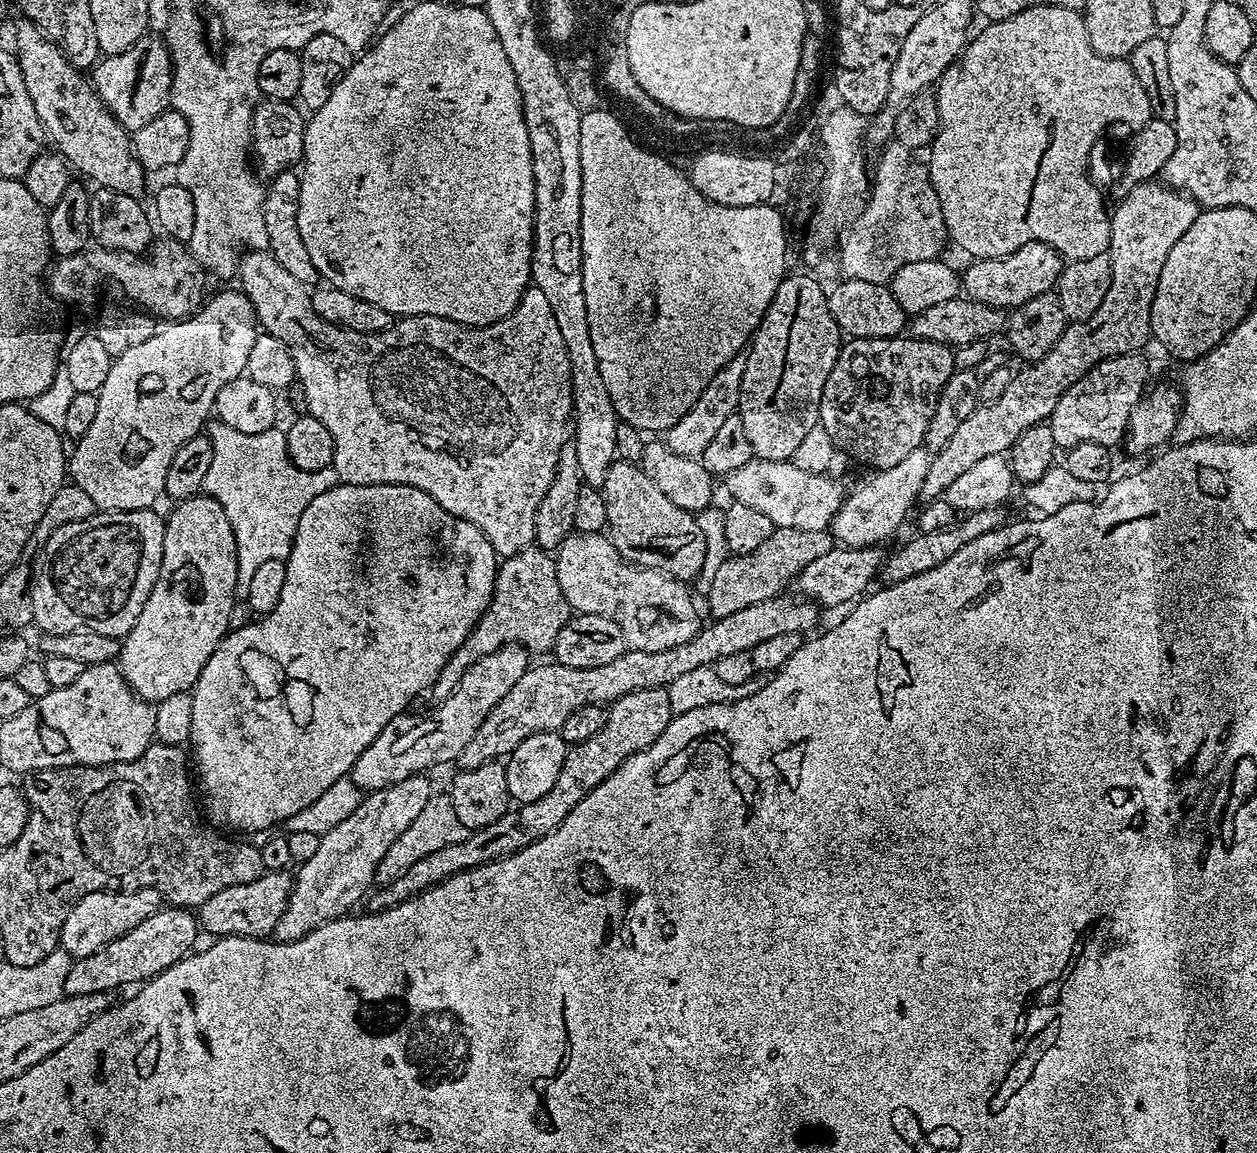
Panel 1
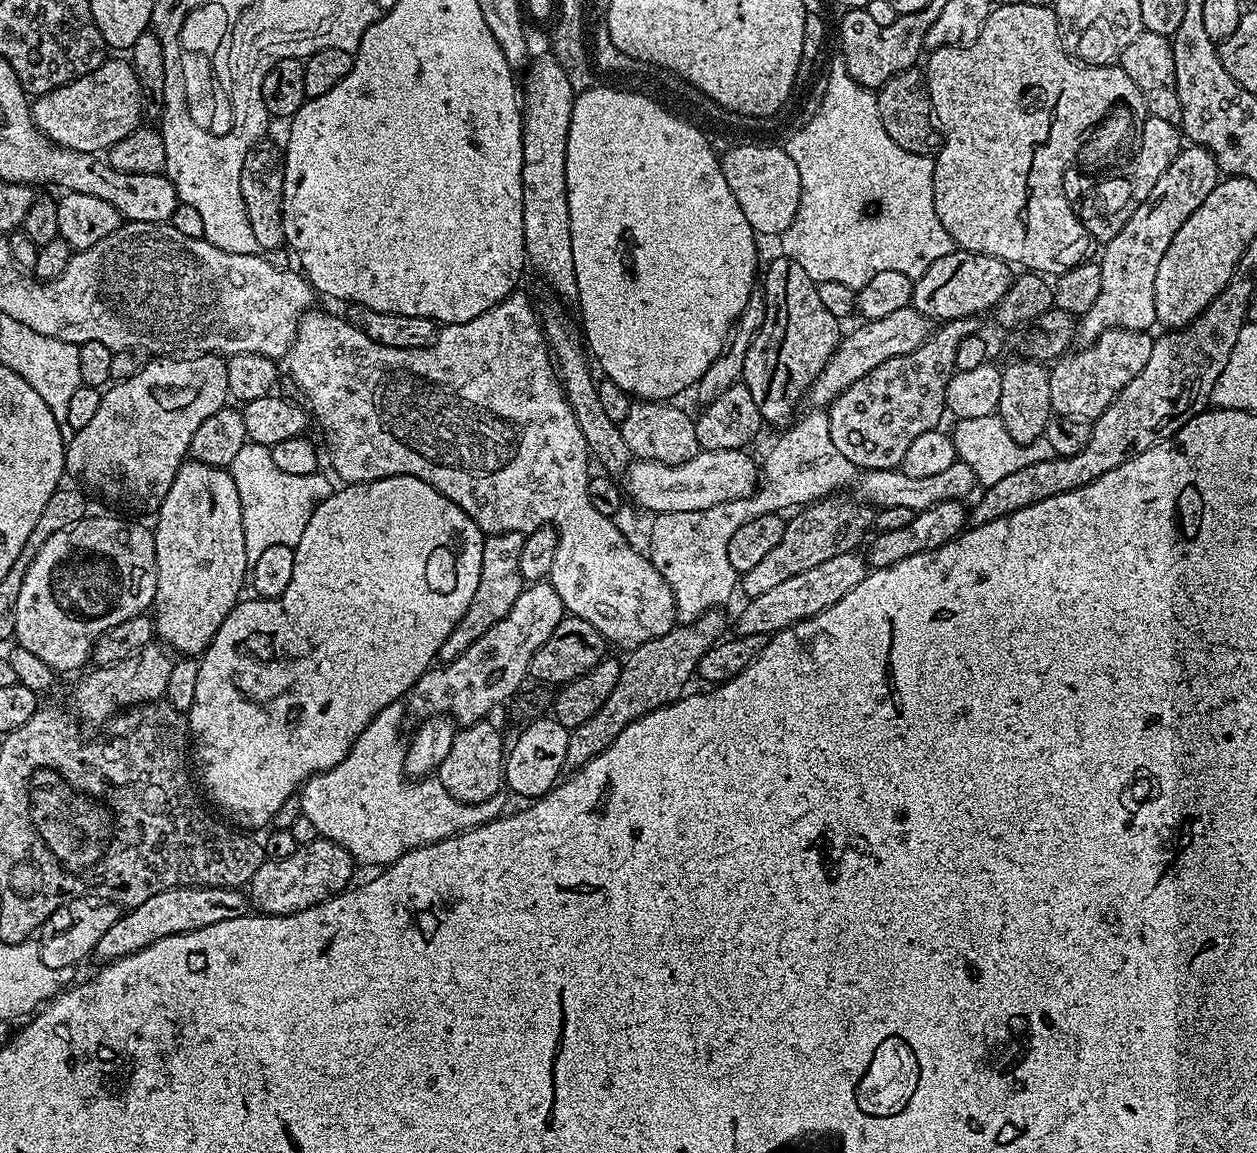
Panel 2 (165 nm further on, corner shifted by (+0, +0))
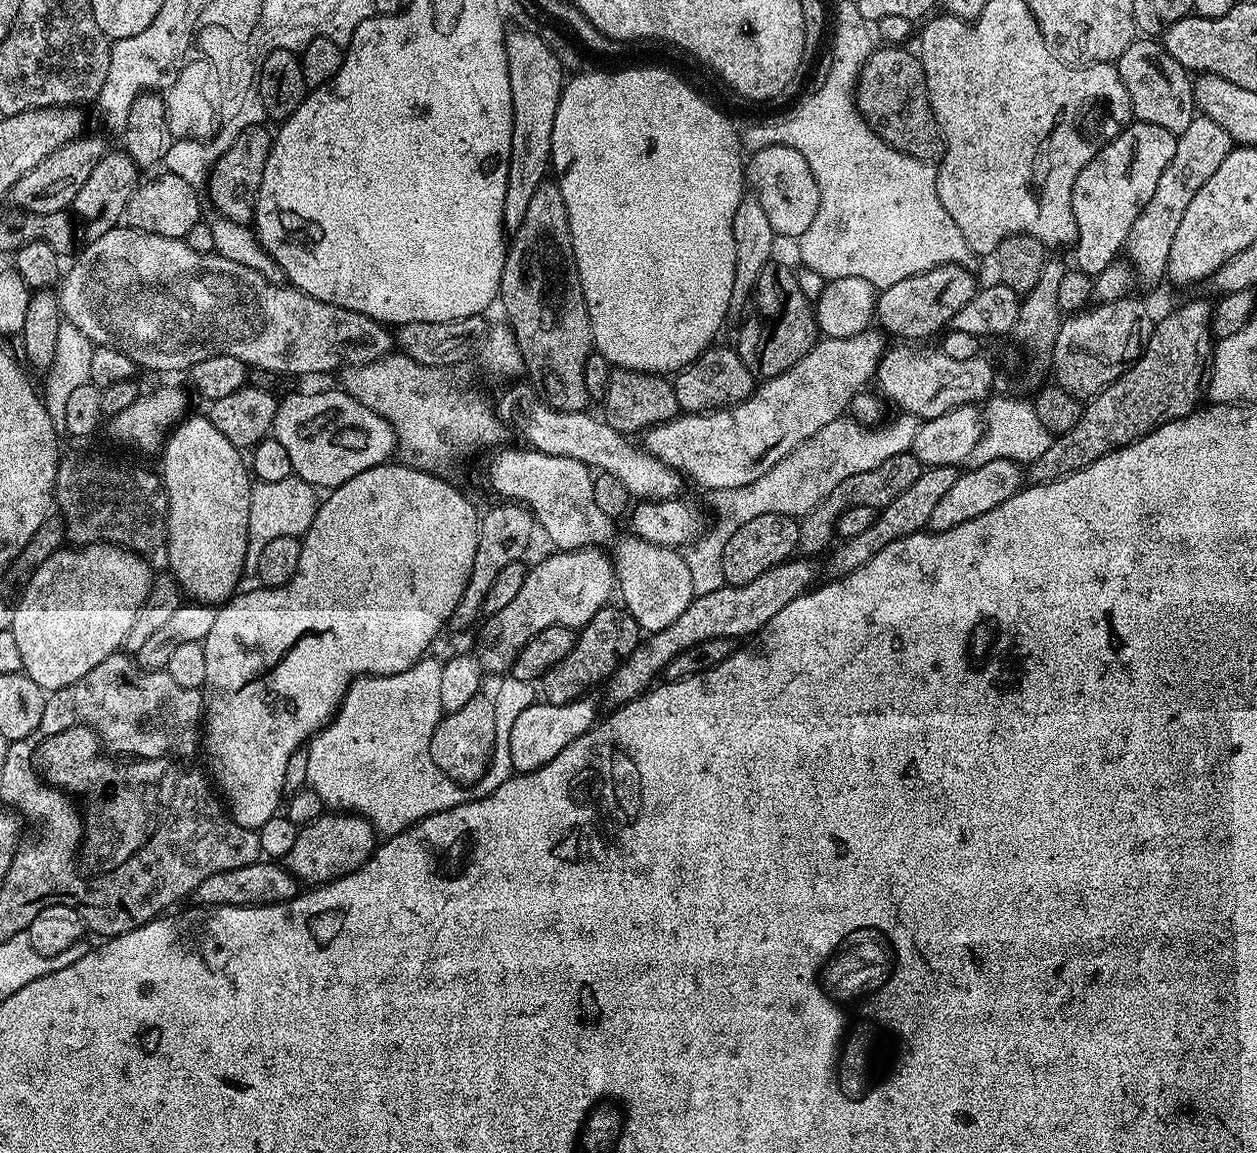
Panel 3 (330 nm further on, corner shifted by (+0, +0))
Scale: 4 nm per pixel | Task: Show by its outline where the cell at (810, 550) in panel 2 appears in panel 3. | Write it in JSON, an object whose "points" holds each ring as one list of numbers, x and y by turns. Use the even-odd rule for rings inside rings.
{"points":[[903,452,894,454,894,458,882,462,882,466,874,466,874,470,846,478,846,482,837,486,817,508,812,509,799,521,799,551,804,554,822,551,831,540,834,540,836,520,849,504,870,504,877,510,885,508,887,504,894,502,894,498,898,498,898,494,905,492,920,477,921,471,922,465,919,458,913,456,911,452]]}

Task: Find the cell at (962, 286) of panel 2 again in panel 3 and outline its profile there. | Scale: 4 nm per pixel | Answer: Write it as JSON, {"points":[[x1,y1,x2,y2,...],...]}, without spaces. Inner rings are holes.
{"points":[[947,264,922,274,914,274,914,278,902,278,902,282,894,282,894,286,883,289,877,295,875,323,889,337,905,336,908,342,927,341,924,340,927,336,947,329,954,314,958,314,958,310,962,310,962,306,974,298,978,283,968,271,965,265]]}

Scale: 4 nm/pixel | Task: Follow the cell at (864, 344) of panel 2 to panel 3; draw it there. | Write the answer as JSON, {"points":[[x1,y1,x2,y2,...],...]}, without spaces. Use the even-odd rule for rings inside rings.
{"points":[[883,331,859,332,850,338,820,338,804,357,790,370,777,376,769,376,757,387,750,398,732,408,718,408,715,412,690,412,677,414,673,420,647,429,643,433,642,447,658,462,670,466,681,477,701,484,704,490,726,490,752,484,766,474,782,458,786,458,802,442,806,442,822,426,830,426,838,417,851,409,855,396,865,391,864,383,871,381,886,351,886,336]]}

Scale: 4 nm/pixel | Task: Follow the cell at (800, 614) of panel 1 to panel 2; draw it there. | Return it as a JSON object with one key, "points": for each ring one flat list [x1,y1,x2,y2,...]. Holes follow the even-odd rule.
{"points":[[859,551,843,552,834,558,826,558,826,562,802,574,794,574,794,578,773,586,768,593,751,597,747,601,748,605,741,610,740,617,734,620,735,635,762,634,769,637,814,614,822,614,822,610,834,606,838,598,846,598,846,594,850,594,850,590,854,590,854,586,858,586,858,582,862,582,869,571,870,565]]}

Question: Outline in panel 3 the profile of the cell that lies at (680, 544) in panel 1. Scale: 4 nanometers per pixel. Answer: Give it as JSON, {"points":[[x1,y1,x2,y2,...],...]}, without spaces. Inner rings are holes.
{"points":[[545,182,534,190,522,226,511,233,498,300,504,303,504,312,508,315,506,323,518,342,518,350,524,359,523,371,526,376,528,372,531,387,551,408,585,411,590,401,584,367,586,358,594,350,592,323,576,269,568,215,559,183]]}

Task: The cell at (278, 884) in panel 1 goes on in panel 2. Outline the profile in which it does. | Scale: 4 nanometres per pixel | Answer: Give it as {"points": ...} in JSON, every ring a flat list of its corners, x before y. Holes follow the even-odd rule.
{"points":[[318,838,309,844,301,844,290,858,265,860,246,885,251,903,256,904,261,913,269,916,285,916,306,910,315,904,329,900,331,896,345,891,353,883,352,871,358,865,352,856,338,842]]}

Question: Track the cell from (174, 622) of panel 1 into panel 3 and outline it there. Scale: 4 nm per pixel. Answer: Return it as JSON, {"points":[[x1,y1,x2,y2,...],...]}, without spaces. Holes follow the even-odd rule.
{"points":[[189,415,172,429,162,449,164,472,162,479,168,495,168,548,167,571,180,583,183,595,189,601,219,606,232,599,245,579,244,563,248,553,248,531,250,530,250,498,254,487,250,479,250,468,242,457,241,449,235,448,214,426,207,415]]}

